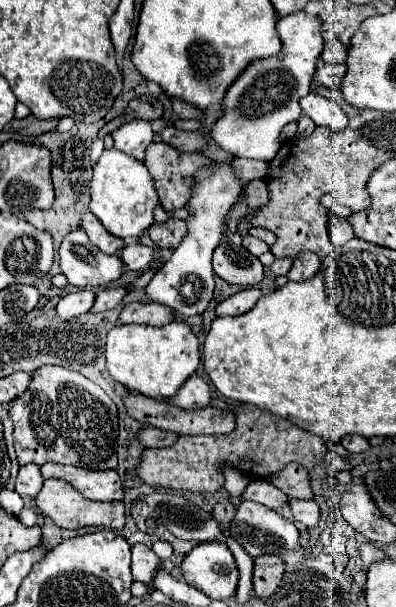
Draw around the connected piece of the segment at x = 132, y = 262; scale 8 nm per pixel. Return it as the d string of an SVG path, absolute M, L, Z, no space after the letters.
M131 244L131 246L125 246L125 250L121 252L121 260L129 270L145 270L153 262L155 258L153 254L155 254L153 248L145 244Z

